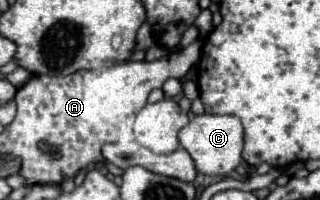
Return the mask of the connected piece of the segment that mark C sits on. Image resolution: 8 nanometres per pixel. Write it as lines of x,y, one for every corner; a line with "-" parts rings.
201,114
201,116
193,116
189,120
189,124
185,128
181,128
179,142
193,158
197,172
207,174
207,176
227,176
241,162
243,126
241,126
241,120
235,116

